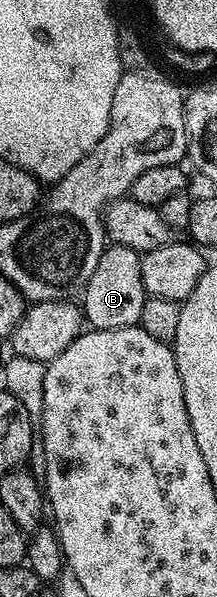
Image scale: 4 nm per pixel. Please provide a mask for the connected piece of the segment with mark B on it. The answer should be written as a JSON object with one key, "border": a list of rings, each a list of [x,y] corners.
{"border":[[[109,243],[105,247],[102,258],[98,258],[98,266],[94,266],[94,274],[90,274],[90,282],[82,293],[82,315],[93,329],[118,330],[139,325],[146,299],[140,258],[141,253],[130,246]]]}

